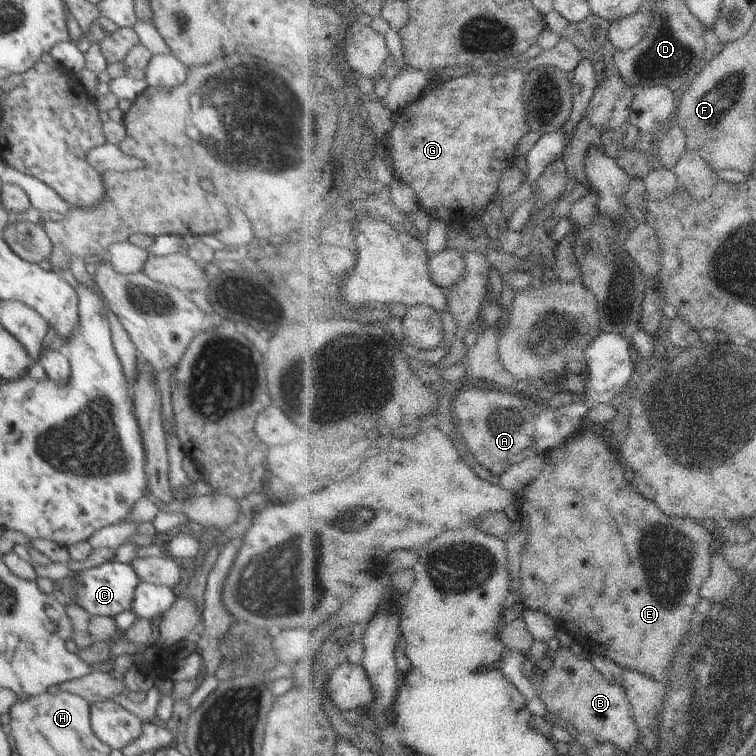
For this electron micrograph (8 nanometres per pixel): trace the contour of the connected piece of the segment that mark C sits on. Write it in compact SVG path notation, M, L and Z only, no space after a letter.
M108 561L100 566L85 569L80 571L74 578L71 588L73 589L73 602L69 601L71 604L76 604L80 608L83 608L88 614L92 616L103 616L107 618L114 618L117 614L120 614L126 610L131 610L131 605L133 602L134 592L136 586L139 584L140 580L138 576L134 573L134 570L128 564L122 564L122 562L111 562Z

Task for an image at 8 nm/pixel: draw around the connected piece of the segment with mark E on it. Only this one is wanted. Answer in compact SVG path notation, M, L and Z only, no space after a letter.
M596 430L581 431L564 445L553 449L548 454L548 458L548 463L542 475L520 493L521 499L516 504L519 505L524 517L530 517L529 538L523 548L523 562L520 574L523 582L523 587L520 590L522 602L526 608L543 611L545 614L552 616L558 625L569 628L575 640L590 646L596 652L596 655L602 654L602 656L614 658L617 665L622 668L628 668L635 672L646 672L646 674L650 674L650 676L654 676L654 678L658 678L662 682L668 682L668 678L670 678L668 668L672 666L672 662L674 662L674 658L676 658L676 654L678 654L678 650L682 646L684 636L690 632L694 614L701 605L703 587L713 574L714 553L721 544L721 540L717 540L717 538L720 538L719 535L710 534L700 524L701 522L694 518L669 516L656 502L646 500L638 492L638 488L626 480L626 476L624 476L626 474L625 461L621 457L618 444L614 443L608 435L600 434Z

